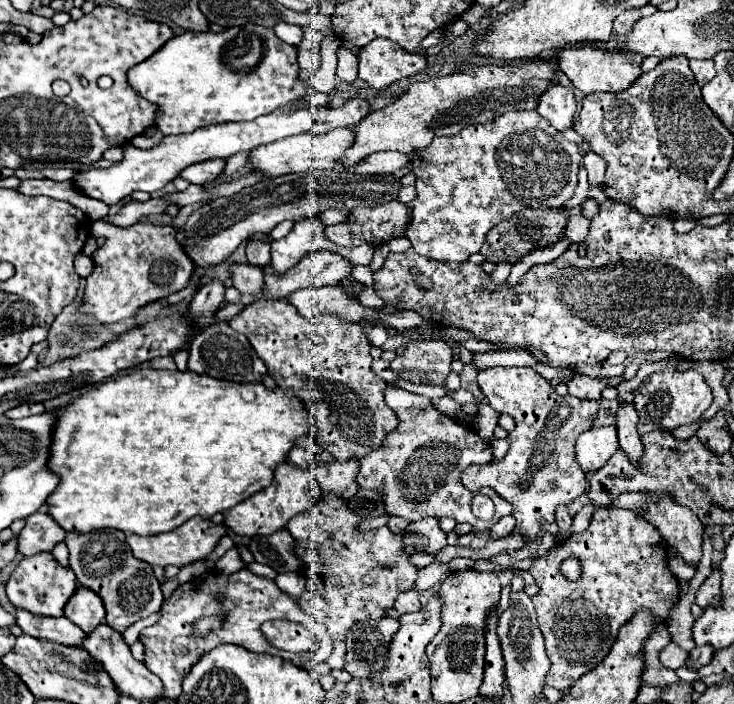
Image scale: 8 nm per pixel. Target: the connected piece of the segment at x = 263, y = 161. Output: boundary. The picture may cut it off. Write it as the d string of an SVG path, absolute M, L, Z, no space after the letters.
M335 128L327 134L297 134L285 140L277 140L273 144L265 144L261 148L251 150L251 170L265 172L267 176L281 176L291 172L307 172L307 170L333 170L341 160L343 152L351 148L355 142L355 132L351 128Z

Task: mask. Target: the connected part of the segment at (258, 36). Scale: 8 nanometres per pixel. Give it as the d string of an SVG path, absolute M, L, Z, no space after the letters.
M259 24L241 28L233 26L223 32L185 32L181 36L173 36L149 60L133 66L129 70L129 84L143 98L149 98L153 104L159 106L157 128L163 134L185 134L185 130L197 130L211 124L253 120L305 96L311 86L301 80L297 58L299 46L291 46L279 40L273 28L265 28Z

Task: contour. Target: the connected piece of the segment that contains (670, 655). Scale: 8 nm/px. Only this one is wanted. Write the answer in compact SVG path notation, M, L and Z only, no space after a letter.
M669 644L669 646L665 646L663 650L661 650L661 654L659 654L659 660L661 660L661 664L665 666L665 668L671 668L671 670L677 670L677 668L681 668L681 664L685 664L685 660L687 660L687 652L683 650L683 648L679 648L677 644Z

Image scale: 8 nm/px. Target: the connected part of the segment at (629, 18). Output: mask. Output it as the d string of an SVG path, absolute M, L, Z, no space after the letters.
M647 4L647 6L643 6L643 8L637 8L637 10L623 12L621 16L615 18L615 22L613 22L613 32L617 32L617 34L629 32L629 28L633 28L633 22L637 22L637 20L643 18L643 16L651 16L651 14L655 14L655 12L657 12L657 8L651 6L651 4Z

